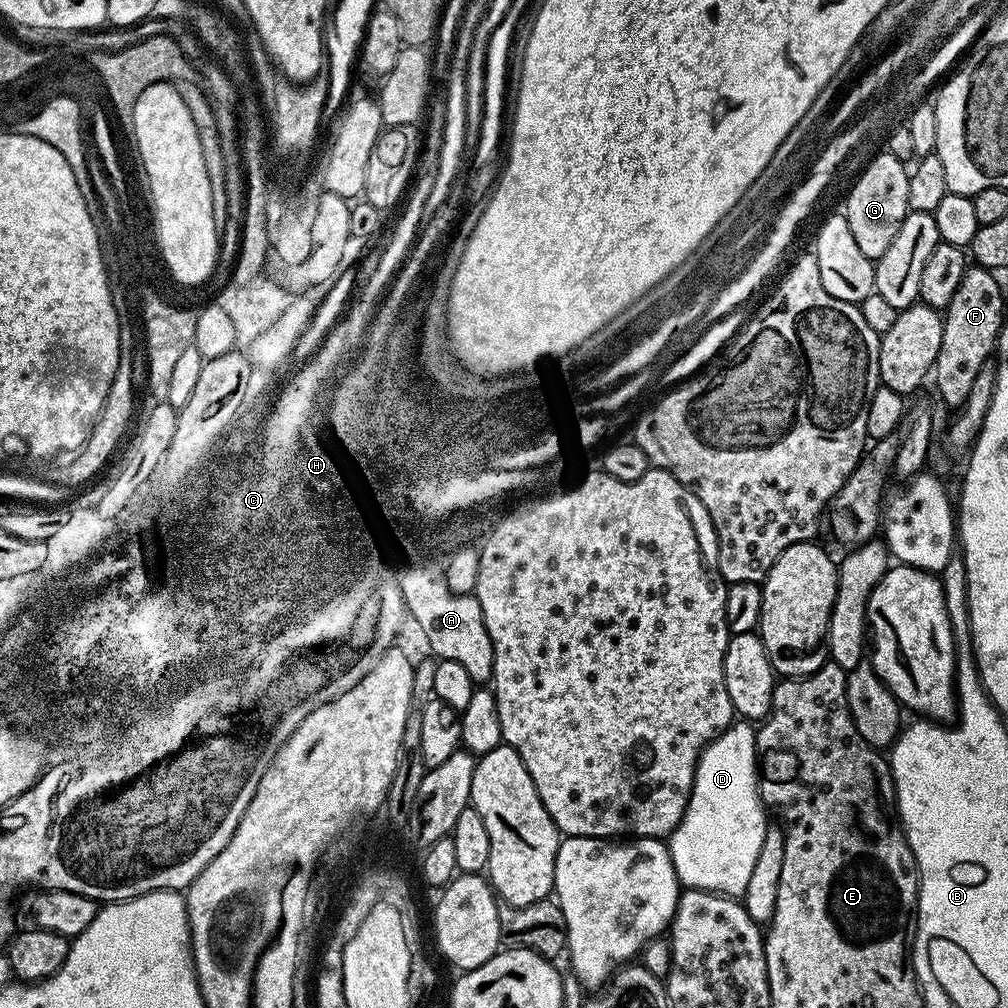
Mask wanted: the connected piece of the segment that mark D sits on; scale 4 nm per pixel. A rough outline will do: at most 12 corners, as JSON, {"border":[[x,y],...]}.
{"border":[[756,728],[701,752],[667,841],[681,885],[743,897],[770,826]]}

